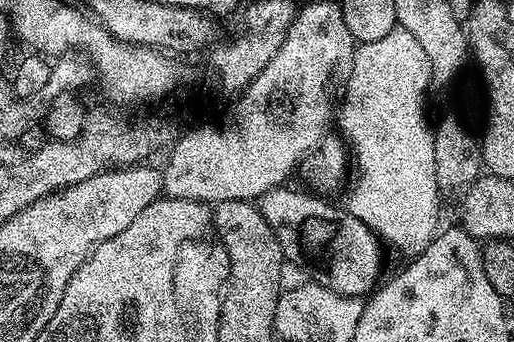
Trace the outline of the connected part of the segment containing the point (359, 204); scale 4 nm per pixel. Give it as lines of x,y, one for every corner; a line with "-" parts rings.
396,26
389,30
389,34
385,34
385,38
377,38
377,42
365,42
356,47
352,73
349,74
337,108
337,124
343,127
342,139
349,145
354,171
355,168
359,171
359,177
347,192
346,210
353,218
372,228
380,241
388,245
391,243
407,258
414,258
426,250
440,227
441,197
434,169
433,124
427,121
423,113
423,95
431,87
431,64
425,51
409,30

